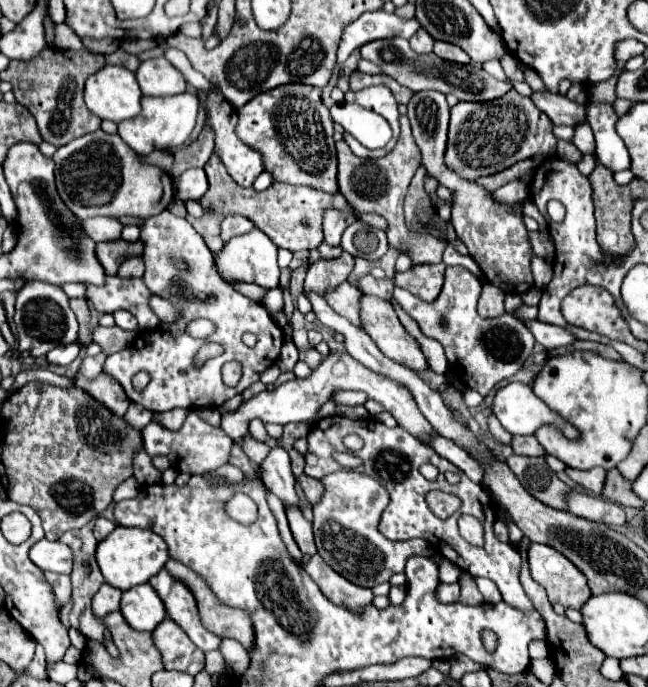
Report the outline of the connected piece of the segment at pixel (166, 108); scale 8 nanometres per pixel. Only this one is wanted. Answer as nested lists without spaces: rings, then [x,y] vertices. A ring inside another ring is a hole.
[[[180,93],[172,97],[144,97],[138,117],[118,123],[118,135],[140,155],[148,155],[154,149],[172,149],[188,141],[198,115],[198,97],[194,93]]]

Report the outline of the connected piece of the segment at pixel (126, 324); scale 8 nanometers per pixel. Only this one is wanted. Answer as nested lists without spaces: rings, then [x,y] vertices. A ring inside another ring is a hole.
[[[116,311],[116,313],[114,313],[114,319],[116,319],[116,325],[122,327],[124,331],[140,331],[134,315],[128,313],[128,311]]]

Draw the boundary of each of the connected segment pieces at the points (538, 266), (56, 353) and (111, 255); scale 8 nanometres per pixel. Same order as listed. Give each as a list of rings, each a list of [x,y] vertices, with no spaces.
[[[534,257],[532,259],[532,273],[534,273],[534,285],[542,291],[548,283],[550,283],[550,279],[552,279],[552,265],[548,265],[544,259],[540,259],[540,257]]]
[[[68,343],[66,347],[54,347],[48,353],[48,361],[54,365],[70,365],[78,357],[80,349],[82,349],[80,343]]]
[[[116,239],[110,243],[98,243],[96,245],[96,255],[98,261],[102,263],[102,269],[106,271],[106,275],[116,275],[120,263],[128,257],[128,255],[142,255],[144,245],[142,241],[124,241],[124,239]]]

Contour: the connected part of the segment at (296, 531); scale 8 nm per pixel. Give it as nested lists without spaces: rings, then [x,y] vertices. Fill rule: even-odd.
[[[290,507],[286,509],[286,515],[288,515],[288,521],[290,521],[290,529],[292,529],[292,535],[300,547],[300,551],[304,555],[314,555],[316,553],[316,545],[314,545],[314,537],[312,537],[312,523],[306,521],[298,509]]]

